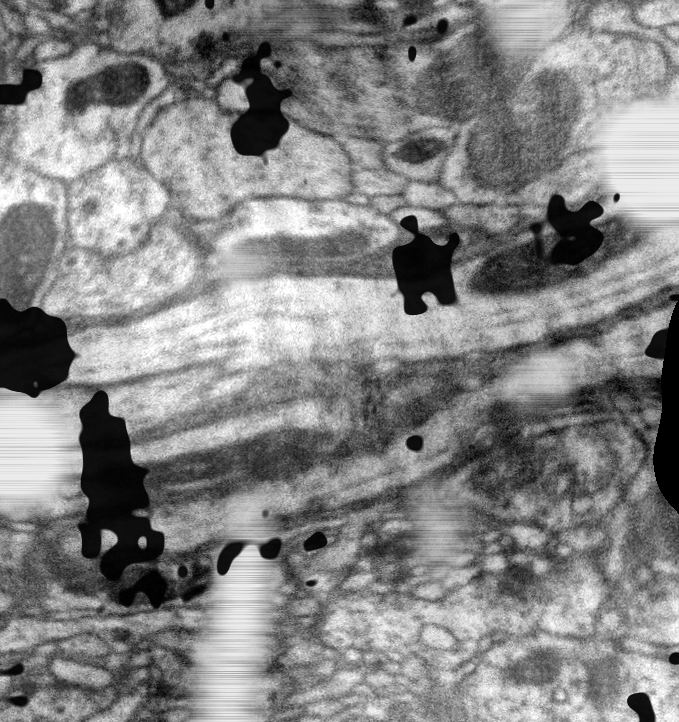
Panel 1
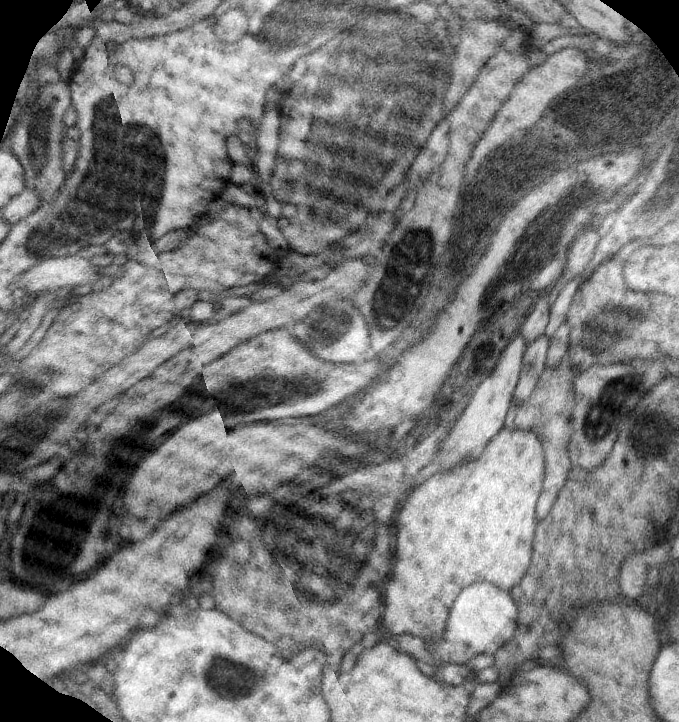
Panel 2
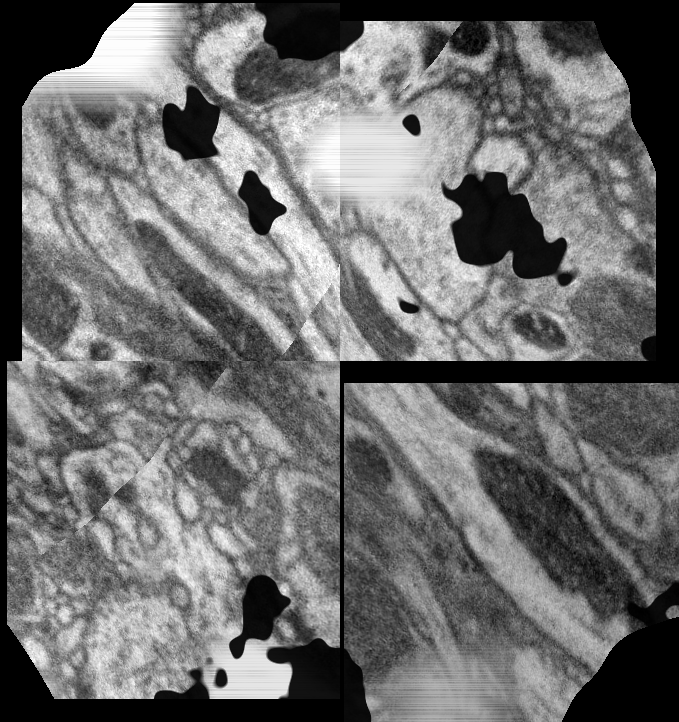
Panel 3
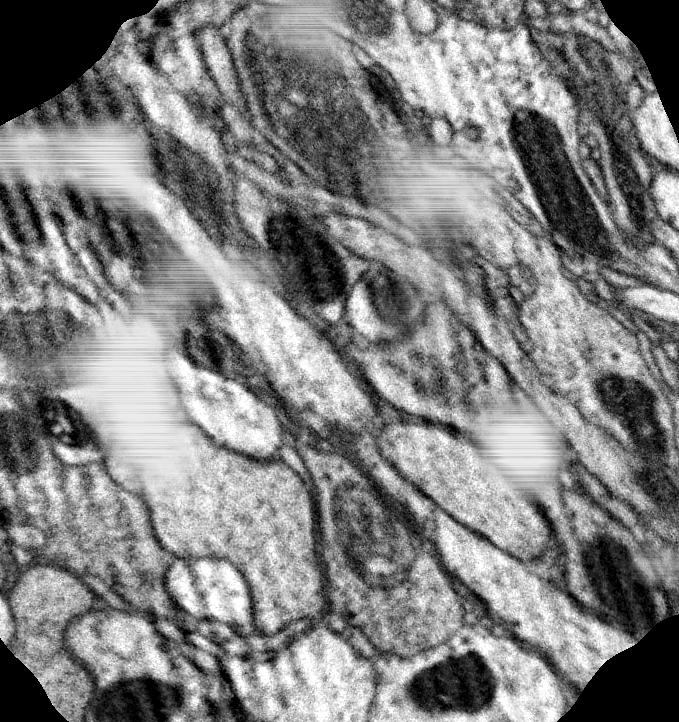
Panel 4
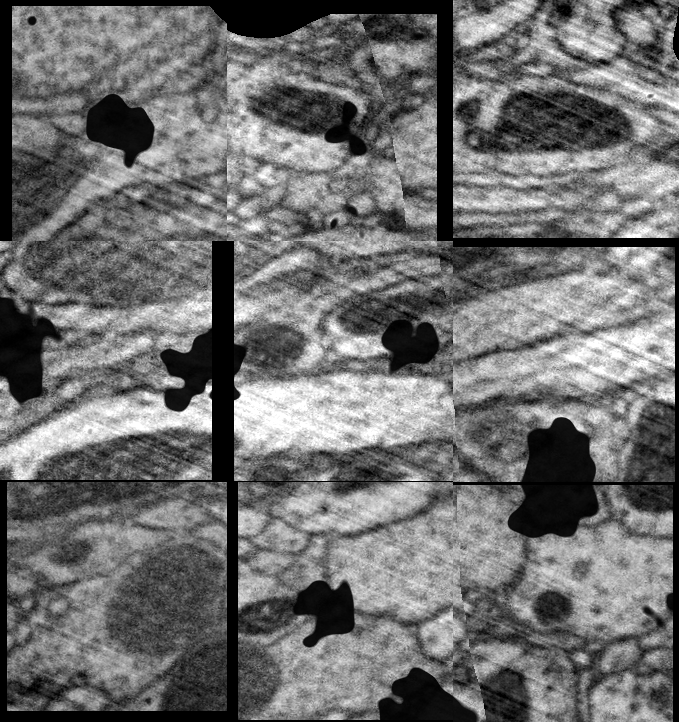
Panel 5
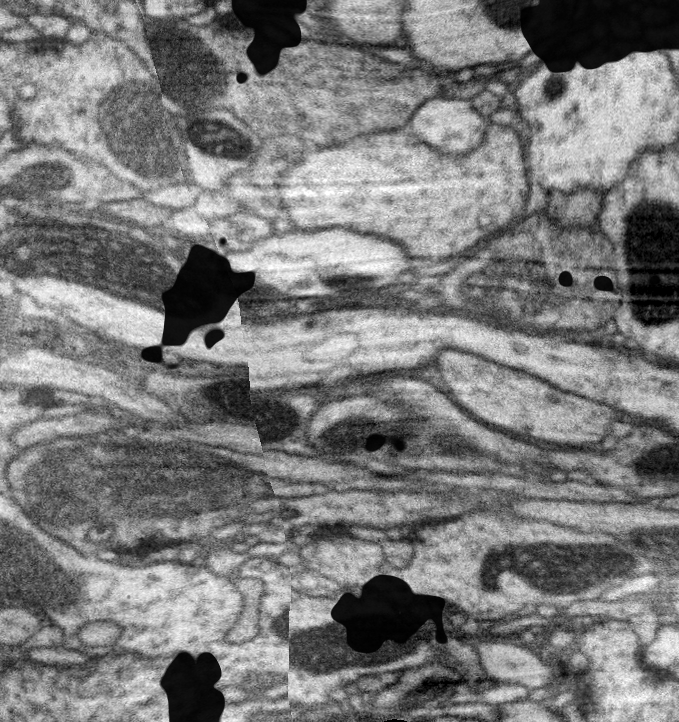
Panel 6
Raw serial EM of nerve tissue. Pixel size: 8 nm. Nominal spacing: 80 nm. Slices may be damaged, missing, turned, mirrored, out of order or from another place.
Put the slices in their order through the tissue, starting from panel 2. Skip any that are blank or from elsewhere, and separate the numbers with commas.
2, 4, 6, 5, 3, 1

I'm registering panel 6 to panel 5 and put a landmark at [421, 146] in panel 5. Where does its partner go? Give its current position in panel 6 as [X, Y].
[460, 567]

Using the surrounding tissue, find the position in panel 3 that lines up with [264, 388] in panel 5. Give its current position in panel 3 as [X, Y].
[409, 453]

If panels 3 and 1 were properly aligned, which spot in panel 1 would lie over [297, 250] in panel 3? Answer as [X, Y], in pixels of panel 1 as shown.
[216, 336]

